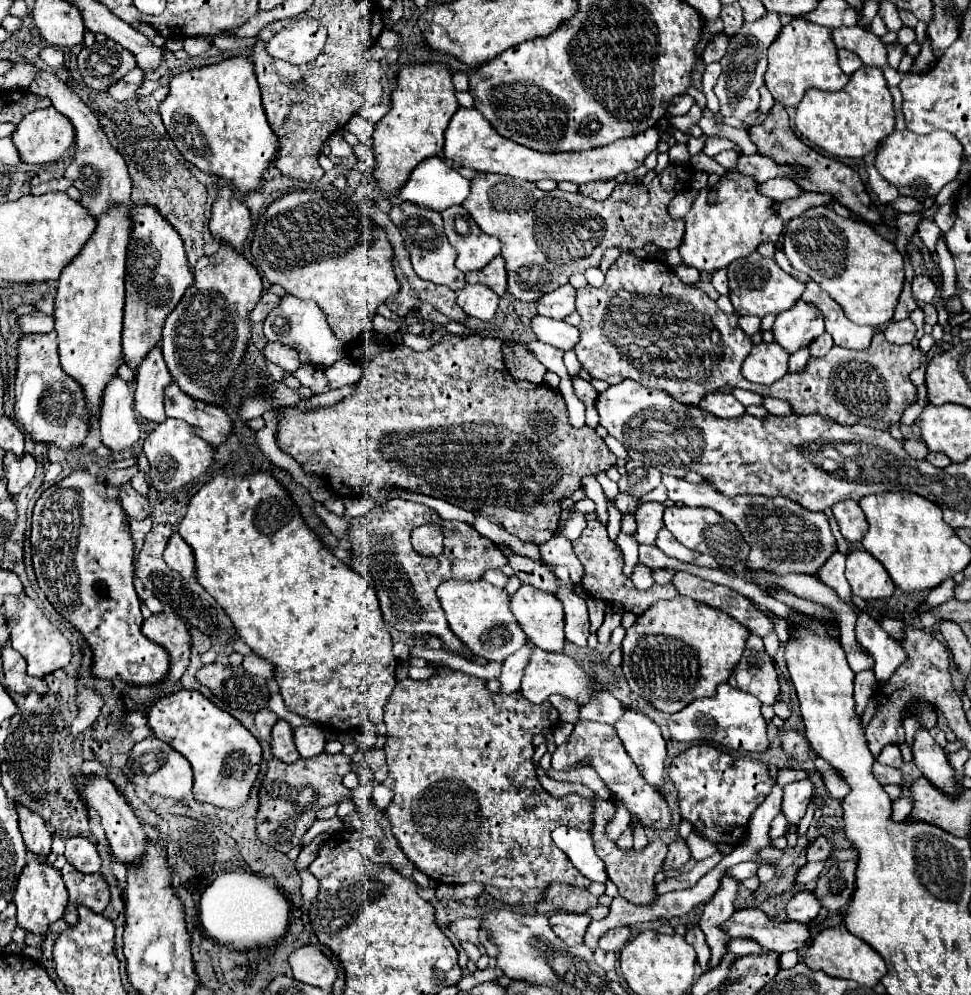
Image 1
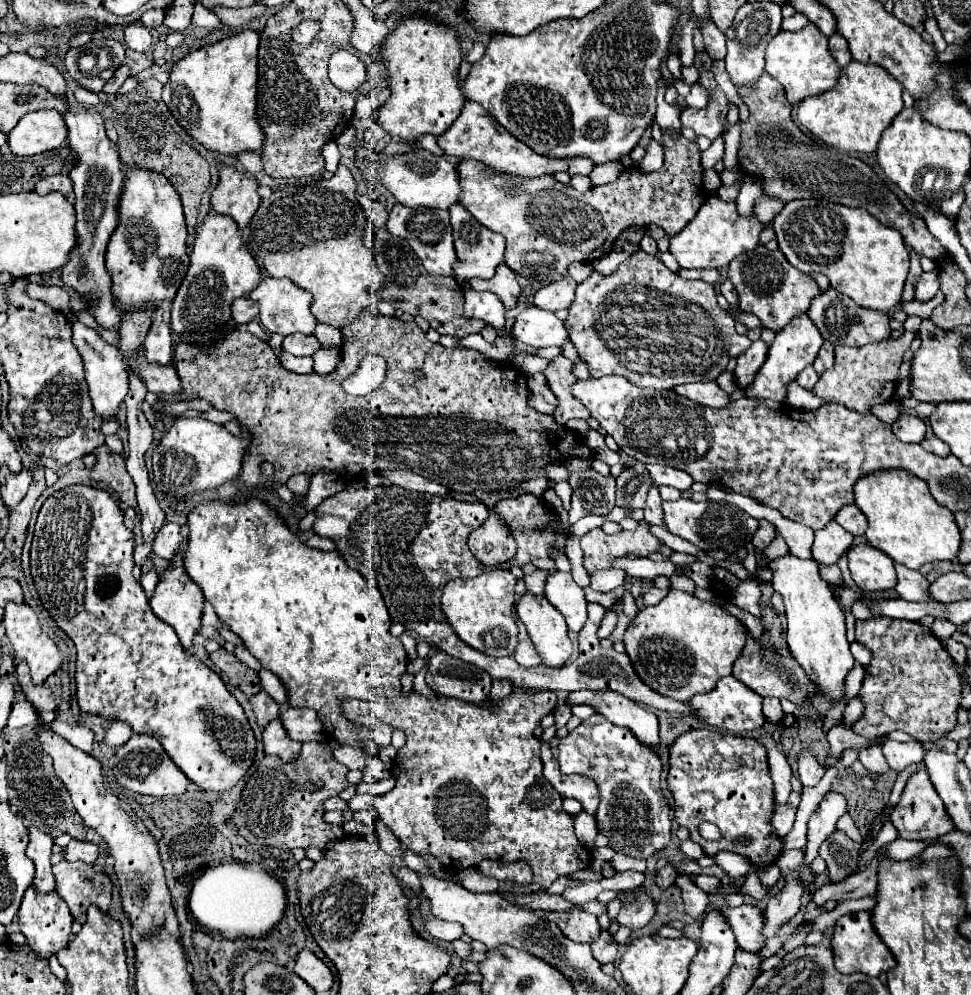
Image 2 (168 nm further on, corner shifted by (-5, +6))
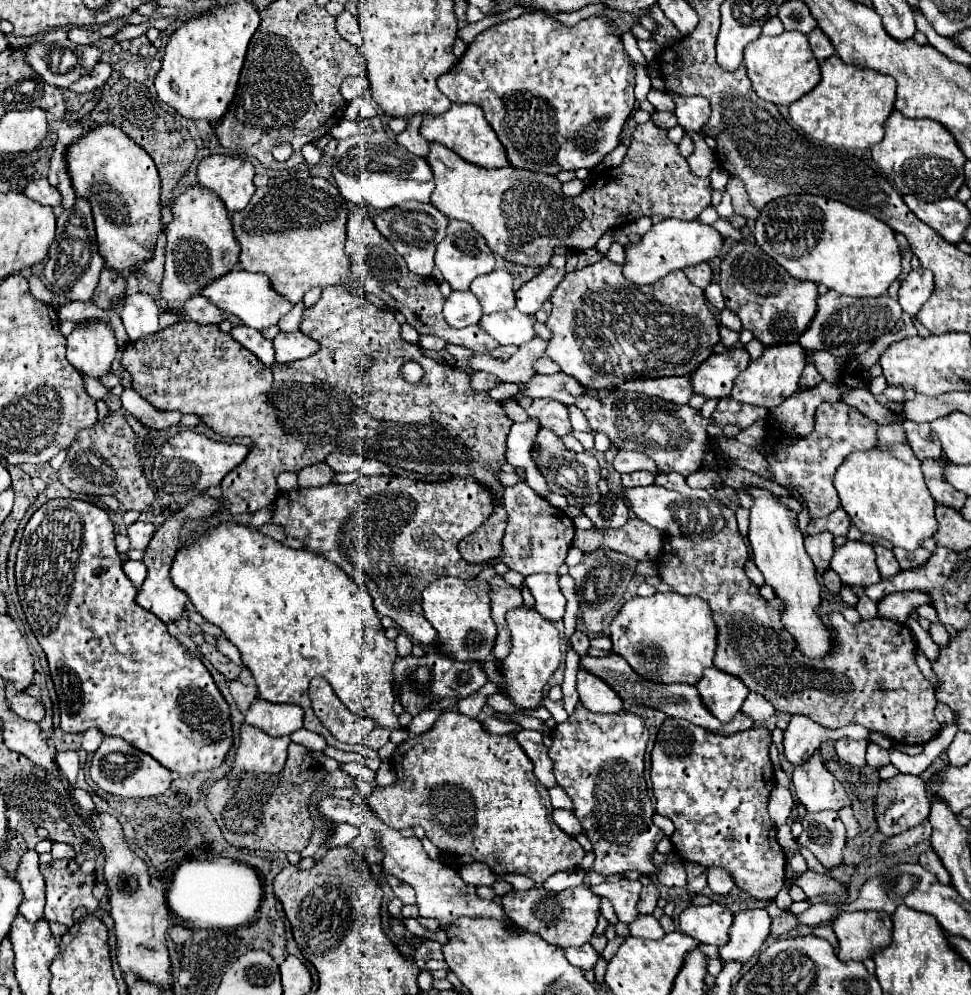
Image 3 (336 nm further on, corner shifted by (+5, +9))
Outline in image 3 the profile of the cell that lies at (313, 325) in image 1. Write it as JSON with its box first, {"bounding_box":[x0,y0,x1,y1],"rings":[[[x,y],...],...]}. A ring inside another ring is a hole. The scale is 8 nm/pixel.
{"bounding_box":[198,268,292,330],"rings":[[[240,268],[230,270],[228,274],[212,280],[208,286],[198,290],[198,294],[208,298],[220,310],[224,310],[228,314],[234,314],[246,326],[256,328],[256,330],[278,324],[280,316],[284,316],[286,312],[292,310],[292,302],[288,302],[286,298],[282,298],[280,294],[276,294],[272,290],[266,274],[254,274],[254,272],[246,272],[246,270],[240,270]]]}

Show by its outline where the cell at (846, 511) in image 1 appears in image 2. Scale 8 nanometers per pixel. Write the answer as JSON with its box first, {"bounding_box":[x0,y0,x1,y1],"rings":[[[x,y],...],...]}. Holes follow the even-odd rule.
{"bounding_box":[834,505,868,535],"rings":[[[844,505],[836,517],[834,517],[848,533],[852,535],[864,535],[866,533],[866,527],[868,527],[868,521],[864,517],[864,513],[856,507],[856,505]]]}

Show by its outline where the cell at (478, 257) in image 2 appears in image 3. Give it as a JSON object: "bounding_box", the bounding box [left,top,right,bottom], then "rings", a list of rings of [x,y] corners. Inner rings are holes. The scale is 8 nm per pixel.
{"bounding_box":[436,220,494,292],"rings":[[[450,220],[448,224],[448,236],[438,244],[436,250],[436,266],[440,268],[444,280],[450,284],[452,290],[464,292],[470,288],[470,282],[476,276],[488,274],[494,270],[494,254],[492,250],[486,246],[484,238],[466,222],[458,222],[458,220]]]}

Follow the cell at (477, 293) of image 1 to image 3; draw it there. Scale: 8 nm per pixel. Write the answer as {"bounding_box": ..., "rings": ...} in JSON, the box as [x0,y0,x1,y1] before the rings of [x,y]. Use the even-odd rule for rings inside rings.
{"bounding_box":[444,292,480,328],"rings":[[[452,292],[444,302],[444,320],[452,328],[466,328],[480,320],[480,302],[472,292]]]}

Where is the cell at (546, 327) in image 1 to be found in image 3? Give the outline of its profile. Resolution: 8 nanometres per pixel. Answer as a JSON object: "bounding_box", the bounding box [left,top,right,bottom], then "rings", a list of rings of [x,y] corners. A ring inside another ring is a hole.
{"bounding_box":[478,308,536,344],"rings":[[[512,308],[506,312],[486,314],[480,318],[478,326],[486,330],[498,344],[524,344],[536,336],[534,332],[534,316],[520,314],[520,310]]]}

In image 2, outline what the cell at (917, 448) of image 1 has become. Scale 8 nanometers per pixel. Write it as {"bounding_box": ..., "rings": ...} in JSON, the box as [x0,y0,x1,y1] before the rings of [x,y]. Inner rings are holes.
{"bounding_box":[892,413,926,443],"rings":[[[902,413],[892,423],[892,429],[904,443],[922,443],[922,439],[926,437],[926,423],[914,413]]]}

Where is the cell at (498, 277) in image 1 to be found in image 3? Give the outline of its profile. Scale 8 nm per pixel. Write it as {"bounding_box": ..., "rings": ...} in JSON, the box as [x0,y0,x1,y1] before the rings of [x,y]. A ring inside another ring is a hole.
{"bounding_box":[470,270,514,314],"rings":[[[494,270],[486,276],[476,278],[470,284],[470,292],[480,300],[484,314],[514,308],[512,276],[508,270]]]}

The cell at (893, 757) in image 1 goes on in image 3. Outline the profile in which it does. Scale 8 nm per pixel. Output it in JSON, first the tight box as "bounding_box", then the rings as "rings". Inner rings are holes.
{"bounding_box":[866,742,890,768],"rings":[[[870,742],[870,744],[868,744],[868,750],[866,750],[866,764],[872,766],[872,768],[882,768],[882,766],[890,764],[888,750],[884,750],[882,746]]]}

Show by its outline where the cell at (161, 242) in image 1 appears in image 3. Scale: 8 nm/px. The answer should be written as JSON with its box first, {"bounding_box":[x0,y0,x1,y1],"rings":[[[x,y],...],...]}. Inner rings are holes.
{"bounding_box":[66,124,160,272],"rings":[[[100,124],[82,134],[76,142],[72,142],[66,150],[66,168],[72,180],[74,194],[78,198],[86,198],[92,206],[98,250],[106,262],[106,266],[116,272],[136,272],[144,262],[152,258],[152,250],[156,246],[156,238],[160,234],[160,178],[154,160],[146,154],[142,146],[132,142],[128,134],[124,134],[114,124]]]}

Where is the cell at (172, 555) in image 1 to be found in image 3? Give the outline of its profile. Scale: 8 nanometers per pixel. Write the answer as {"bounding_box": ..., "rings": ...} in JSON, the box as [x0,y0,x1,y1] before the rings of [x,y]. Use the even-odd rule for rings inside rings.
{"bounding_box":[128,520,154,548],"rings":[[[136,520],[134,524],[128,526],[128,538],[130,538],[130,546],[132,548],[146,548],[150,538],[154,536],[154,526],[150,522],[142,522],[142,520]]]}

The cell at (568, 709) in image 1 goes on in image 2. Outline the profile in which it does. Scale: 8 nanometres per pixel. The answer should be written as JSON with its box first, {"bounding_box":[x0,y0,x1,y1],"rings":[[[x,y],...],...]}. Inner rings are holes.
{"bounding_box":[566,691,660,749],"rings":[[[574,691],[568,693],[566,705],[592,705],[598,709],[600,715],[604,715],[614,725],[626,727],[642,741],[642,745],[660,749],[660,735],[658,735],[658,717],[652,711],[646,711],[638,703],[618,695],[618,693],[590,693],[590,691]]]}

